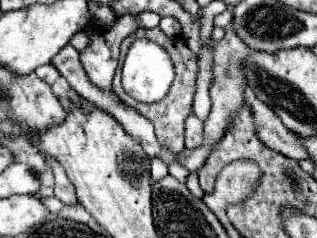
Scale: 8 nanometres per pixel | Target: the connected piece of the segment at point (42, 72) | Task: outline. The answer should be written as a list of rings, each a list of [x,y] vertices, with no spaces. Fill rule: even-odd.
[[[47,63],[47,65],[41,65],[41,67],[37,67],[35,69],[35,75],[37,77],[41,77],[43,81],[47,81],[49,85],[53,85],[55,81],[57,81],[57,77],[59,77],[59,73],[57,73],[57,69],[51,65],[51,63]]]

